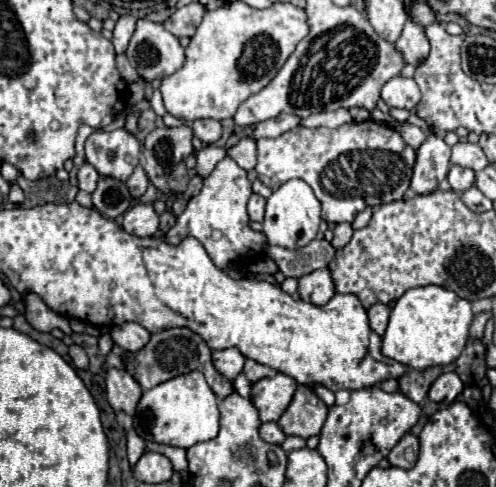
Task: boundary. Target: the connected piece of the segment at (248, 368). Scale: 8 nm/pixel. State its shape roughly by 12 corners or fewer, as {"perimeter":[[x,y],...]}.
{"perimeter":[[246,360],[244,374],[250,382],[276,376],[274,368]]}

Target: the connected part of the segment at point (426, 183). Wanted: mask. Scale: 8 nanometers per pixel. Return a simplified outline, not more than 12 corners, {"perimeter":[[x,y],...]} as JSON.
{"perimeter":[[430,134],[418,148],[410,182],[430,194],[448,176],[450,146]]}

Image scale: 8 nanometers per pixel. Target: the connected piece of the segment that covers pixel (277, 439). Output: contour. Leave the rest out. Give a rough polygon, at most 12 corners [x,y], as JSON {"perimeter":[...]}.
{"perimeter":[[276,422],[260,426],[260,438],[268,444],[282,444],[286,436]]}

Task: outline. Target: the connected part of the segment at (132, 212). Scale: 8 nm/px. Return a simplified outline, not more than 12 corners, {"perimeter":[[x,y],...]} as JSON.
{"perimeter":[[150,204],[124,212],[124,230],[134,236],[154,236],[158,214]]}

